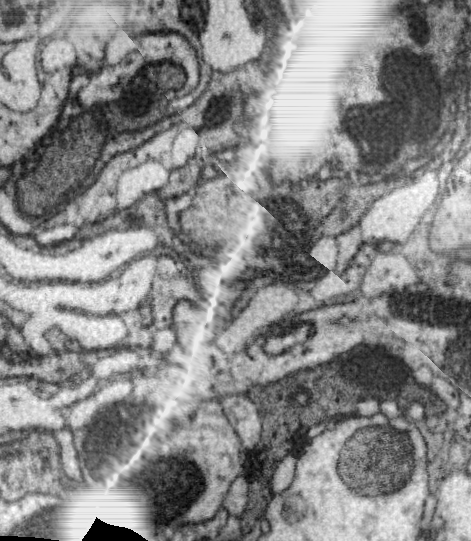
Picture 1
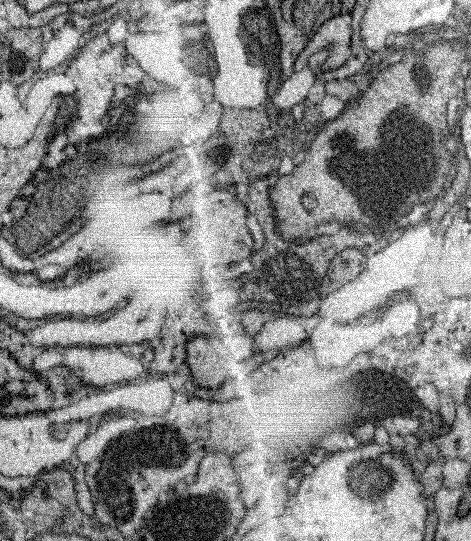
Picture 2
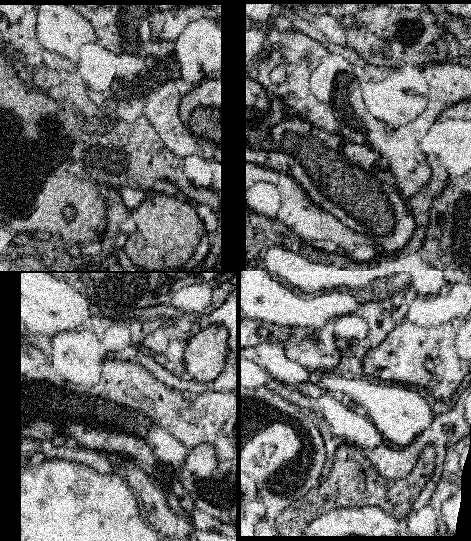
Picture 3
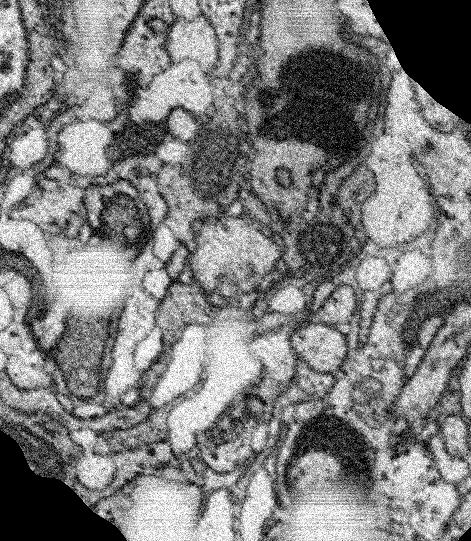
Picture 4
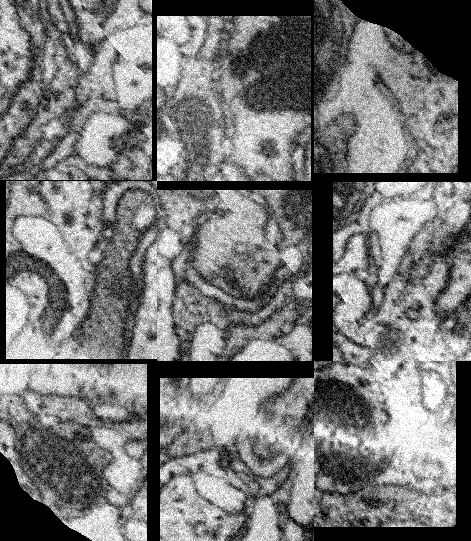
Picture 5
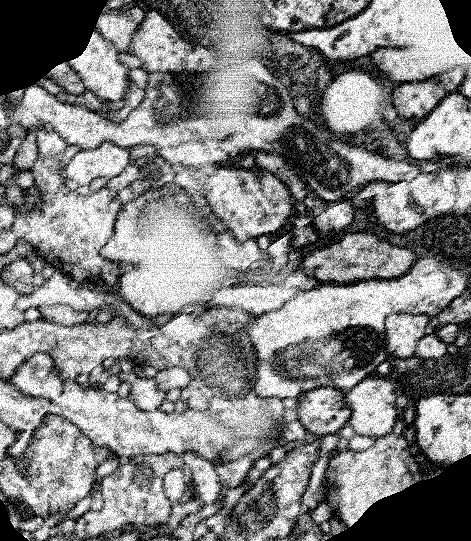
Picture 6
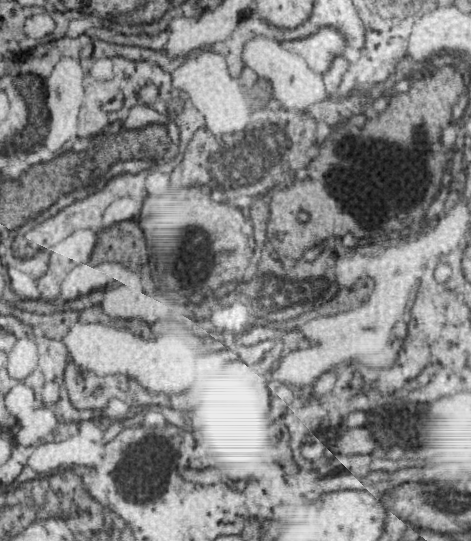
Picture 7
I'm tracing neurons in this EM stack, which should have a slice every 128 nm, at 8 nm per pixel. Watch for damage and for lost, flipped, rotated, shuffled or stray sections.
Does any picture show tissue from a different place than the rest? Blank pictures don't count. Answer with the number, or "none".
6

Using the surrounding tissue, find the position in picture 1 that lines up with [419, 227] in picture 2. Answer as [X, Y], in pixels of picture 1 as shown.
[413, 190]

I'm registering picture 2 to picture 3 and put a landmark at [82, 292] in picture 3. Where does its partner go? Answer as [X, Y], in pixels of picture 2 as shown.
[332, 292]

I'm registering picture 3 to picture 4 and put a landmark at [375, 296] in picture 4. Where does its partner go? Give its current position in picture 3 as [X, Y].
[124, 367]

